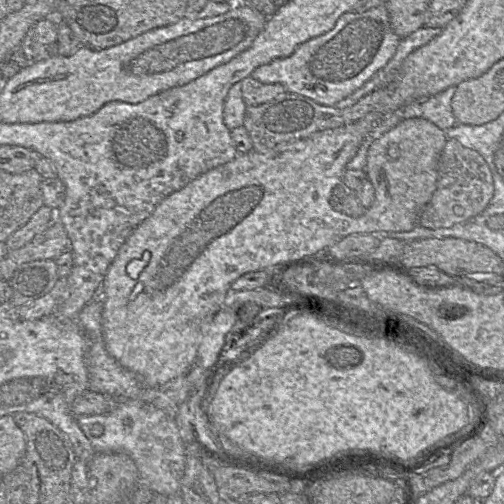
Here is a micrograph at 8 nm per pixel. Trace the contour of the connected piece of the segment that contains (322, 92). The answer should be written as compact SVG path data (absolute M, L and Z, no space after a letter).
M385 5L361 13L350 11L328 32L300 44L287 57L257 67L250 76L262 83L280 83L287 93L300 94L318 104L335 106L387 64L400 40L391 28Z

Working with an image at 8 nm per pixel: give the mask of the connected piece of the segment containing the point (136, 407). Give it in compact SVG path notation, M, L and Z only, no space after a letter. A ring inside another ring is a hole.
M119 400L117 407L106 414L77 416L78 425L91 443L96 453L124 453L135 462L140 476L140 483L154 493L164 496L180 495L181 480L186 468L185 437L180 430L174 415L145 403L141 400ZM95 424L103 426L102 435L94 436L91 427Z

